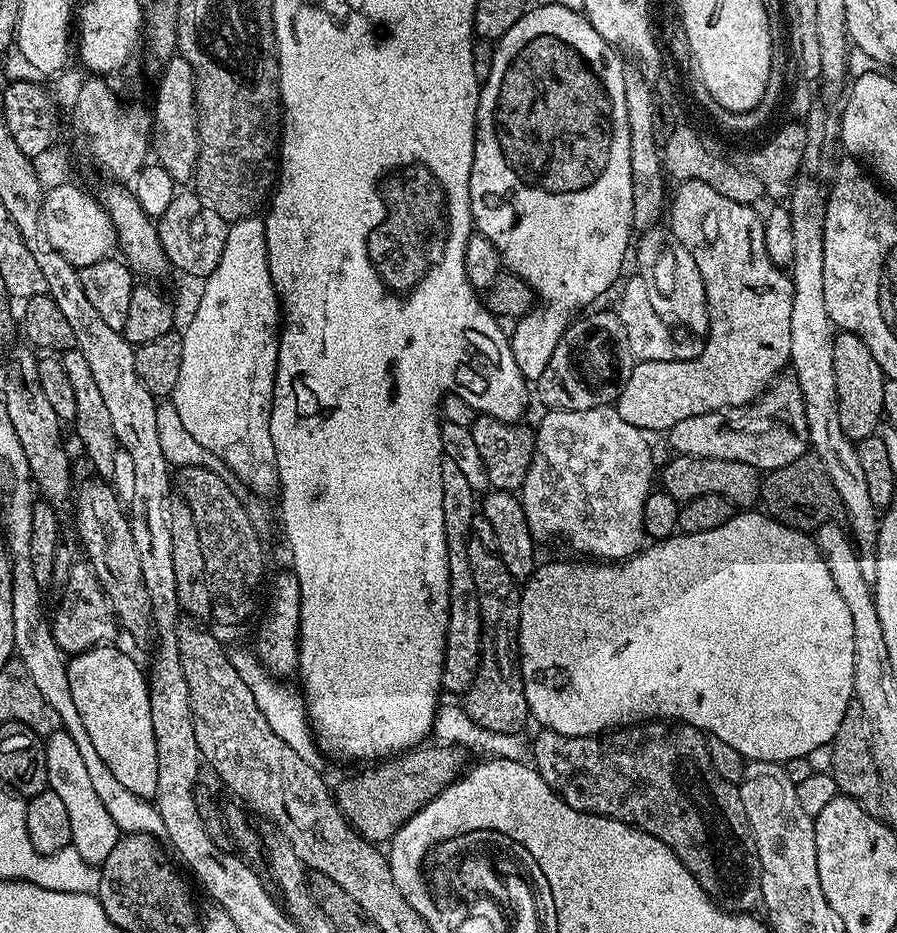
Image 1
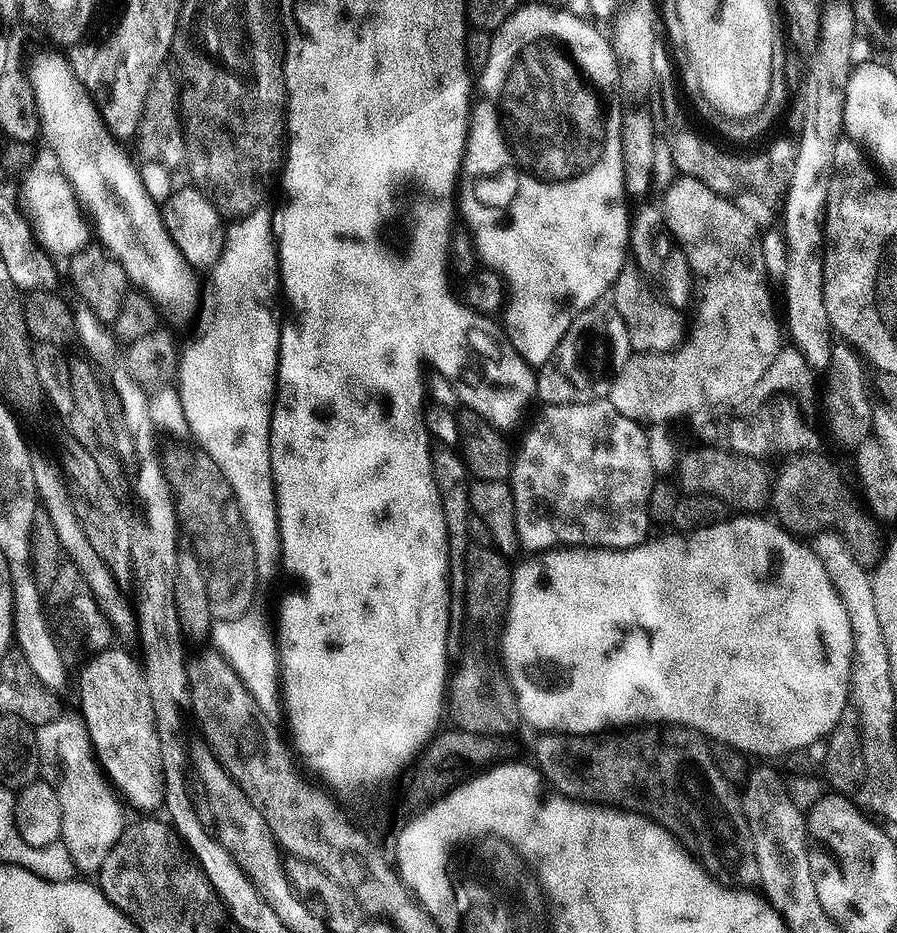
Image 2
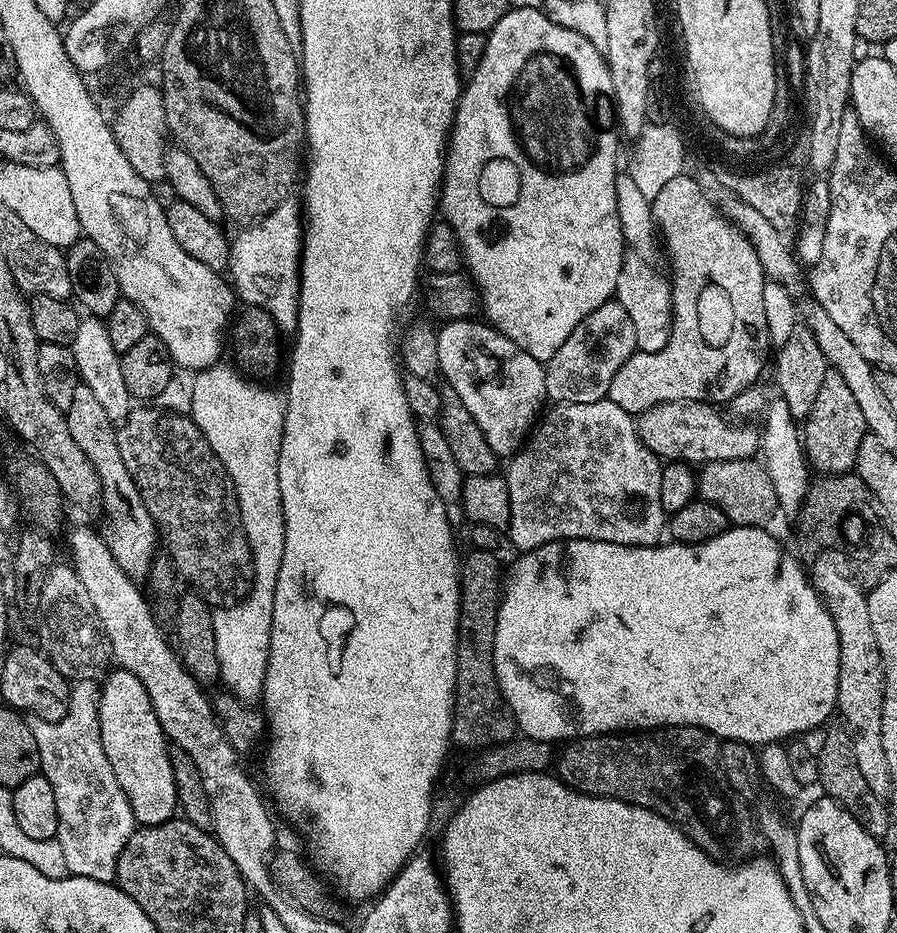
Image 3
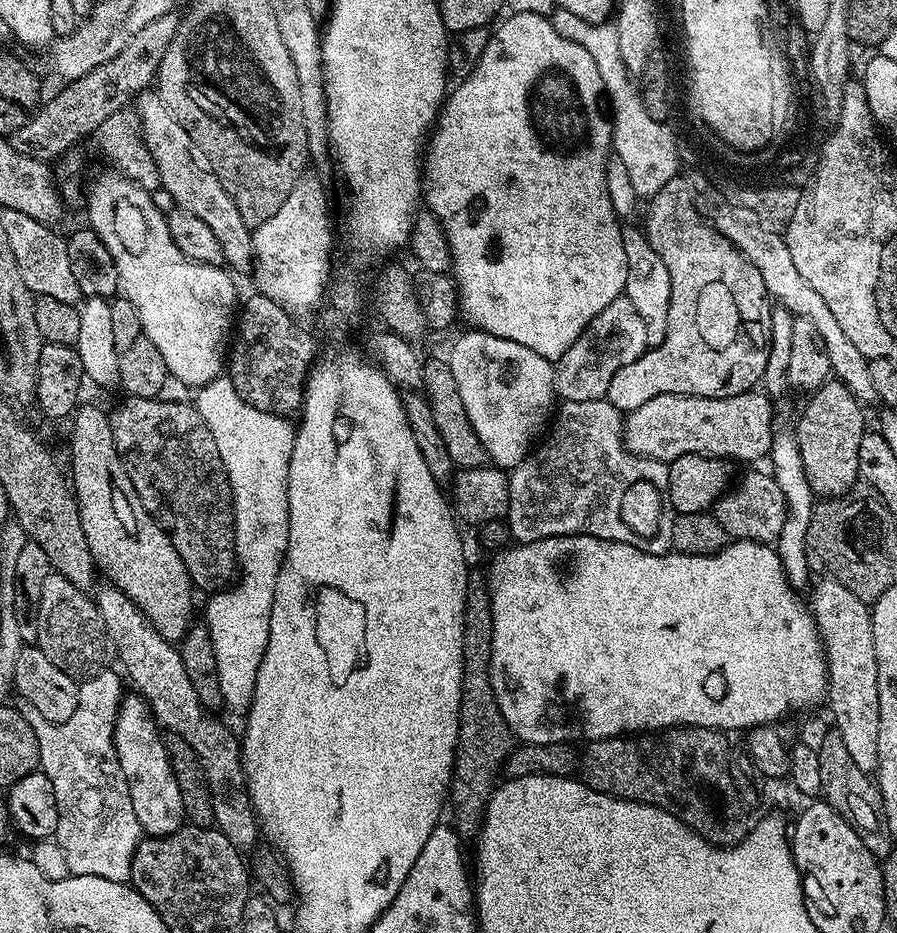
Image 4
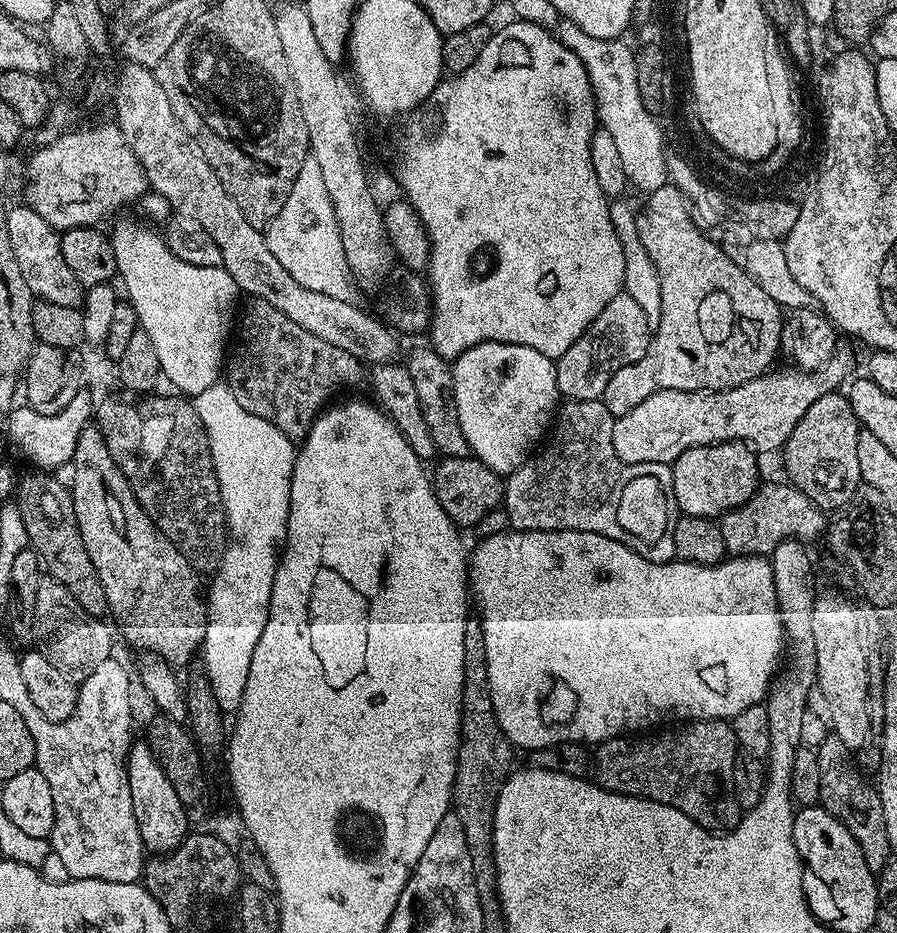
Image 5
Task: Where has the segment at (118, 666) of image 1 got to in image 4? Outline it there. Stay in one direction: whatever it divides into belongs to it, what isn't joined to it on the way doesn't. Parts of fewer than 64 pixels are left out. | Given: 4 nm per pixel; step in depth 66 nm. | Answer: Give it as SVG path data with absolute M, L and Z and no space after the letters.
M131 695L121 699L116 715L114 746L118 762L130 790L130 802L134 802L134 814L138 814L141 833L148 836L169 836L186 823L182 790L178 790L178 778L174 778L174 770L164 745L165 737L152 715L152 709L143 696Z

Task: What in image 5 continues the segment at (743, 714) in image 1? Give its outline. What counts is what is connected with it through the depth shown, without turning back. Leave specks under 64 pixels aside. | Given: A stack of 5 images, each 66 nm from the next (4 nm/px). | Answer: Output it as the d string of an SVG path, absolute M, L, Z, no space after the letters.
M509 530L502 534L485 536L479 543L473 552L471 549L468 562L470 596L474 601L475 611L476 608L480 611L478 619L486 642L486 674L490 686L490 702L494 702L498 726L502 726L506 738L517 749L535 750L555 744L595 746L604 740L612 740L615 736L640 734L669 722L728 722L733 716L742 714L742 710L761 703L767 697L786 648L786 637L784 623L780 617L780 604L776 600L774 590L772 566L765 557L732 556L718 564L691 564L675 559L666 564L659 564L642 558L622 542L614 542L614 538L582 530Z

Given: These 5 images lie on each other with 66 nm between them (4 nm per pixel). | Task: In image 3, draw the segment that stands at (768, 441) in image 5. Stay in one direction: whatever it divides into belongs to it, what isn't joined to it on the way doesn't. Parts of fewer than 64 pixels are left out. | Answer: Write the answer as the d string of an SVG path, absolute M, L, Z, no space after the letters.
M702 400L666 402L639 413L636 429L642 442L664 462L687 462L692 466L703 466L711 460L751 460L760 451L760 432L748 424L735 424L719 412L717 405Z

